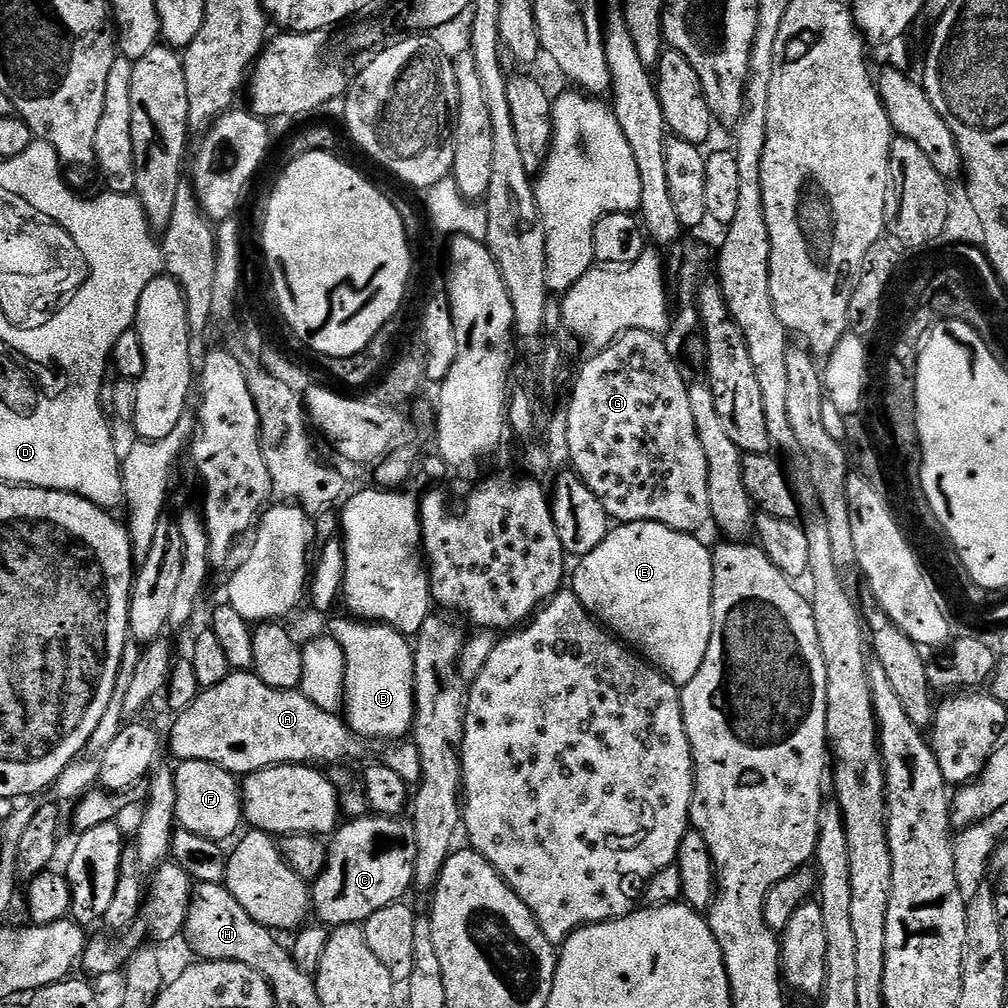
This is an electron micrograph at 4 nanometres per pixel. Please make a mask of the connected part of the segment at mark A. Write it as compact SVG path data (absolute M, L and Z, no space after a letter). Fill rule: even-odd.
M234 670L227 678L213 688L203 689L199 696L196 697L193 704L176 717L176 722L170 732L170 750L176 756L177 761L182 760L198 760L206 761L211 764L218 765L224 768L227 772L231 772L235 776L245 776L252 772L260 772L262 769L275 767L278 764L319 764L324 762L327 766L336 766L358 757L362 752L363 744L361 739L348 727L347 721L341 715L335 712L322 710L321 707L315 706L314 702L306 698L306 696L299 689L292 689L290 691L274 690L273 687L266 686L254 672L248 670Z

